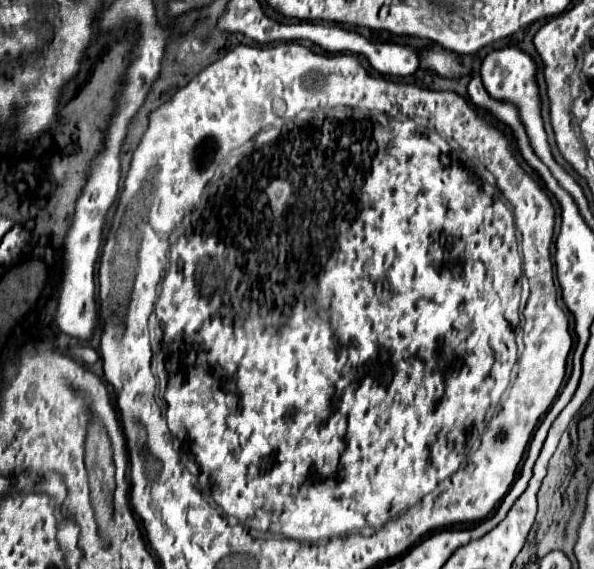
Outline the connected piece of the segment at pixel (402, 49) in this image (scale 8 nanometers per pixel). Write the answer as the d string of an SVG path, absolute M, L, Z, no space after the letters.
M368 43L368 47L362 51L370 65L390 77L406 77L414 73L420 65L420 55L408 45L396 45L396 43Z

